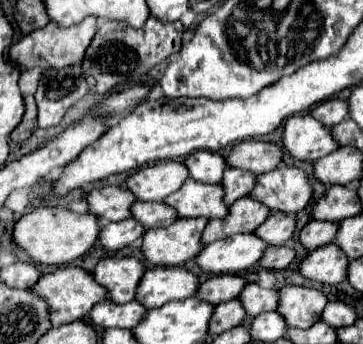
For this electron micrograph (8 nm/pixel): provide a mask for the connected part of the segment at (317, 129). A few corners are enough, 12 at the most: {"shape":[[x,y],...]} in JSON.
{"shape":[[312,115],[284,123],[284,147],[316,161],[340,145]]}

